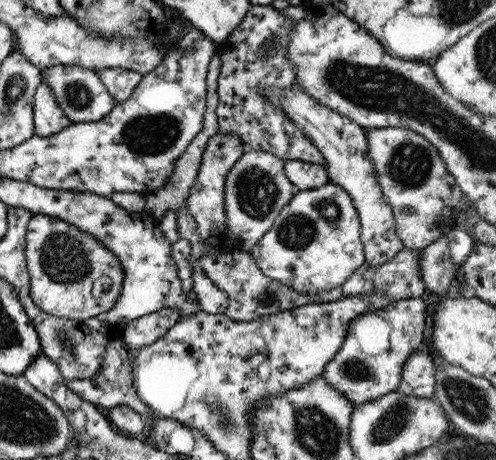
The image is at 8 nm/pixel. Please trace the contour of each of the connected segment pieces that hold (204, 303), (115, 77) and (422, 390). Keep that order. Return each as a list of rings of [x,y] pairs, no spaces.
[[[198,260],[191,262],[192,290],[194,291],[197,304],[202,311],[207,313],[223,313],[226,309],[228,300],[225,292],[219,290],[212,280],[209,280],[201,268]]]
[[[102,68],[96,70],[96,73],[101,84],[116,103],[125,101],[142,77],[139,72],[125,70],[124,68]]]
[[[423,348],[405,360],[396,391],[406,396],[433,398],[435,386],[432,358]]]

